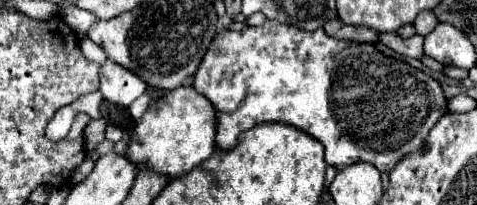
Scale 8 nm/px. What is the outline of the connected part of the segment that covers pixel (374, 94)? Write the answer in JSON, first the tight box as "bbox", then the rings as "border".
{"bbox":[193,19,447,173],"border":[[[267,19],[259,27],[243,27],[241,31],[221,31],[203,65],[193,77],[193,89],[205,95],[217,113],[215,145],[219,149],[233,149],[237,137],[261,123],[287,123],[301,129],[325,147],[325,163],[331,167],[347,167],[353,163],[371,163],[381,173],[389,173],[401,157],[421,149],[429,129],[447,113],[445,95],[439,83],[427,73],[387,57],[373,43],[339,41],[329,37],[323,29],[305,31],[297,25],[285,25]]]}

